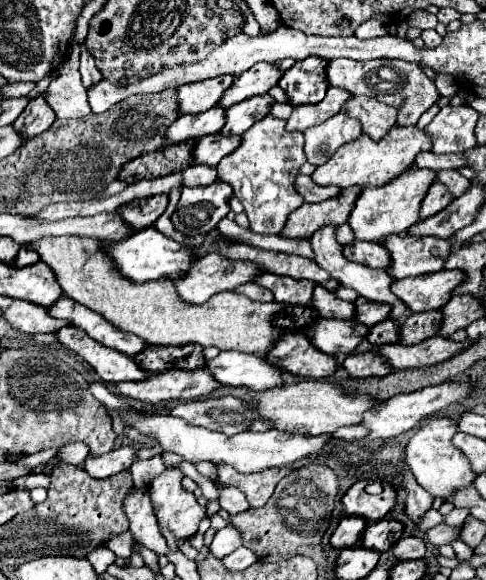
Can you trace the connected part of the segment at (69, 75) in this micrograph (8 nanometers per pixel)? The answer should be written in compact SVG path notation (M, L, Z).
M79 45L72 46L60 63L60 75L49 84L44 93L46 101L54 108L58 118L84 118L90 114L87 90L79 73Z

